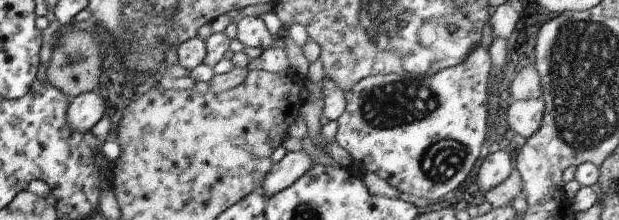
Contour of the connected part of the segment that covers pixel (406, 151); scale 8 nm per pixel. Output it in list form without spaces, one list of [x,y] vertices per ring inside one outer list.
[[[480,44],[471,49],[461,63],[452,67],[446,67],[444,70],[436,71],[436,74],[403,77],[396,72],[388,73],[387,75],[380,73],[363,78],[349,91],[345,92],[347,105],[345,111],[336,120],[339,125],[335,140],[344,150],[349,152],[352,160],[360,162],[360,166],[364,170],[369,170],[380,176],[380,178],[384,178],[396,190],[407,192],[408,194],[412,194],[412,196],[418,196],[418,198],[428,198],[428,200],[433,202],[439,200],[449,192],[452,192],[452,190],[456,190],[470,176],[470,172],[472,172],[472,168],[474,168],[474,164],[476,164],[476,160],[478,160],[480,152],[482,152],[480,148],[482,148],[482,144],[487,137],[487,117],[489,116],[487,90],[491,68],[492,61],[489,55],[489,48],[484,48]]]

